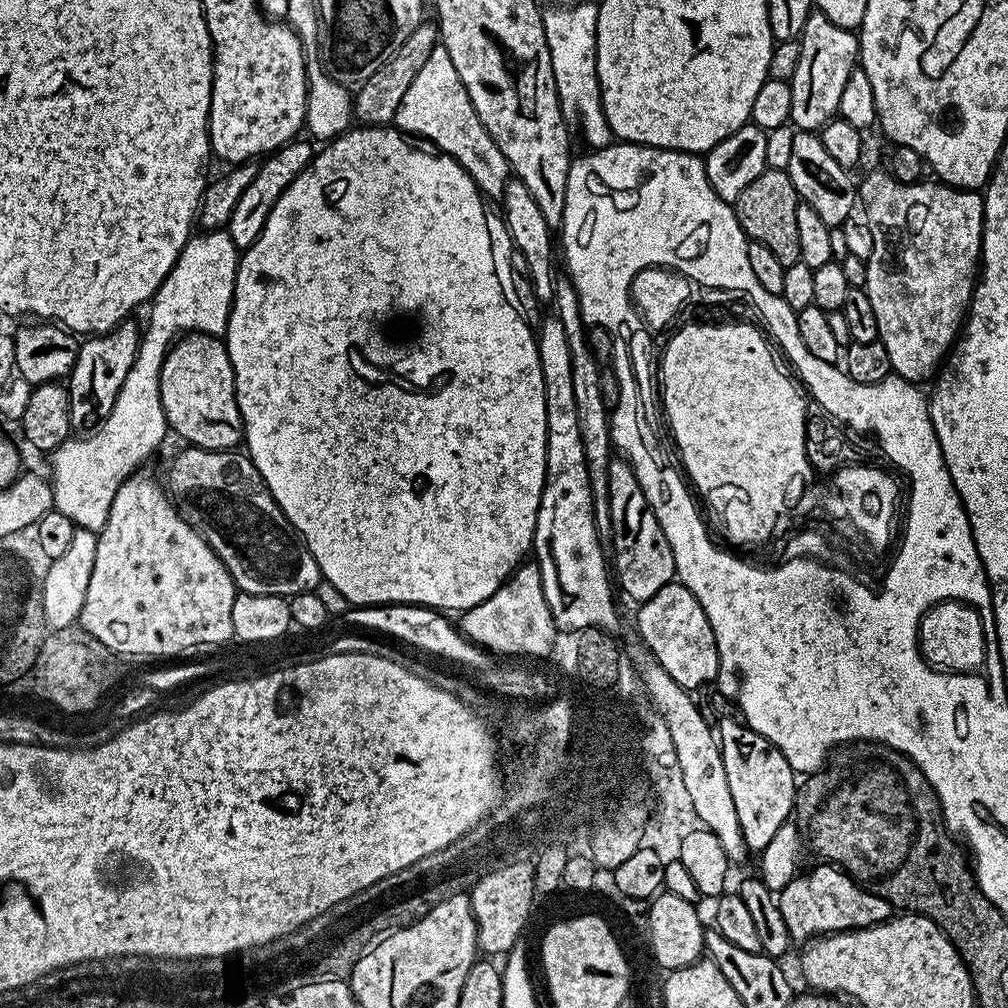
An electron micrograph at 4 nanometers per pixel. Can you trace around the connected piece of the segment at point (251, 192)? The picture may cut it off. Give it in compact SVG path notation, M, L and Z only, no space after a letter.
M308 138L291 140L289 144L283 144L281 148L259 161L258 174L254 174L254 182L250 182L246 190L242 190L242 198L238 198L238 203L234 206L234 214L230 214L230 222L226 229L236 249L243 250L254 246L258 234L262 234L262 226L270 210L274 210L274 202L278 202L286 186L290 186L290 182L294 182L294 178L298 178L298 174L302 174L306 166L310 166L314 155L314 147L312 148L311 143L313 144L313 141Z

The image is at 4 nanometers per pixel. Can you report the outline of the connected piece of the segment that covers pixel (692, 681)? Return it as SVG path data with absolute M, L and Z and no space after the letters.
M673 582L662 586L662 590L658 590L658 594L654 594L654 598L643 601L637 608L640 609L636 612L636 628L640 631L641 638L644 639L641 640L643 647L649 648L654 654L654 658L658 658L662 670L666 670L666 674L670 674L670 678L674 678L674 682L678 682L678 686L695 690L720 676L720 655L718 646L714 642L714 630L710 630L710 622L702 610L698 598L694 598L694 594L686 585Z

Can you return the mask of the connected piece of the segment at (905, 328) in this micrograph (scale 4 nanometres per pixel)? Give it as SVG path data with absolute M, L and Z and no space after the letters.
M886 170L872 172L858 184L858 200L868 211L868 228L872 231L872 253L866 256L868 277L864 288L874 305L879 340L886 346L886 354L890 354L893 373L913 382L931 377L949 355L972 302L984 246L983 195L943 182L924 183L904 184Z

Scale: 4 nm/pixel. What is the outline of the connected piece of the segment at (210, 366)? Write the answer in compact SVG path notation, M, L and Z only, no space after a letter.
M204 332L181 335L162 362L160 401L169 429L188 440L184 442L189 445L222 452L235 449L243 441L244 423L236 401L234 370L223 339Z

